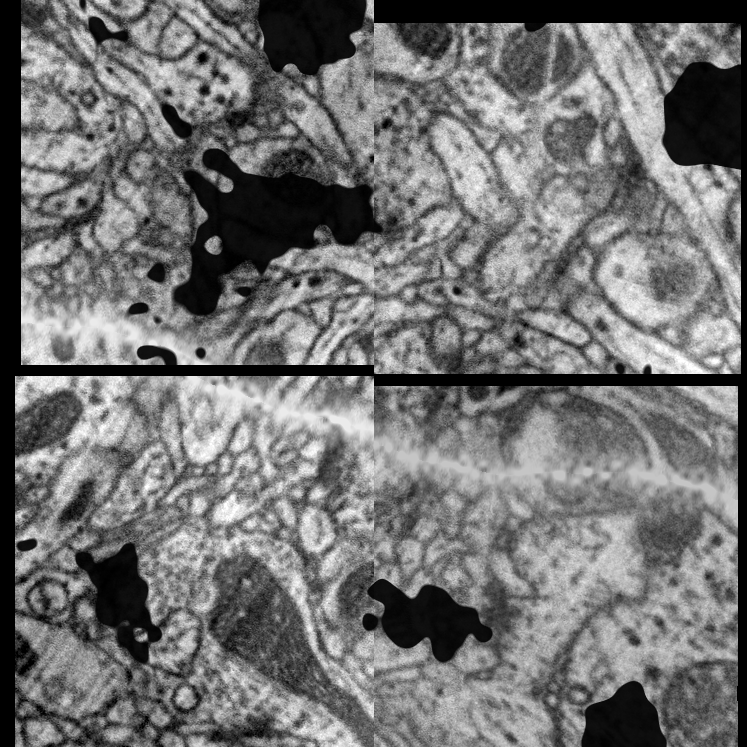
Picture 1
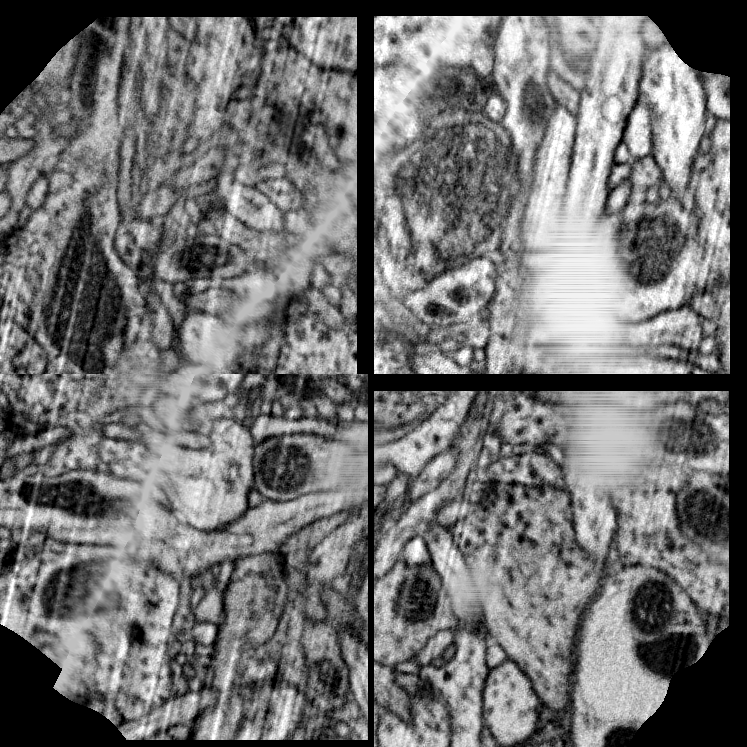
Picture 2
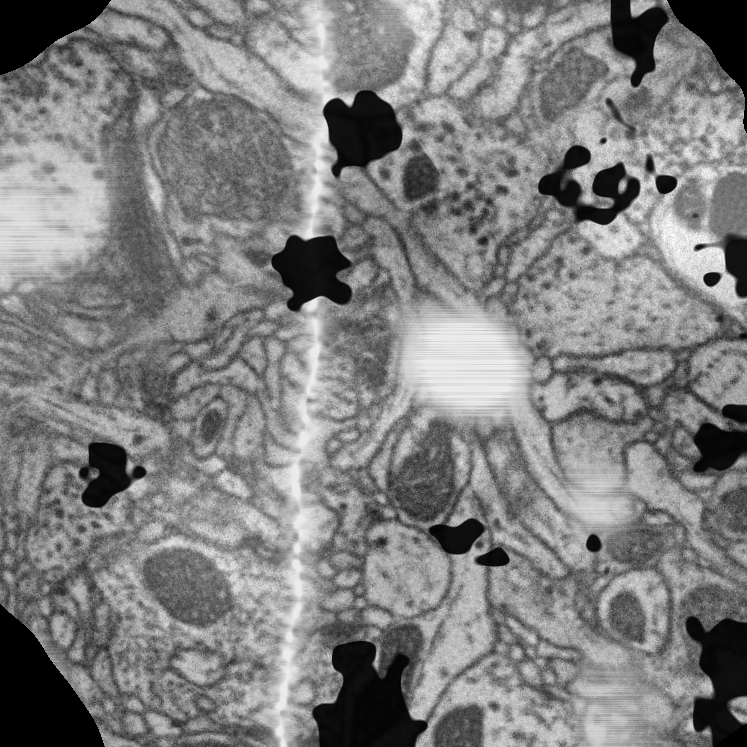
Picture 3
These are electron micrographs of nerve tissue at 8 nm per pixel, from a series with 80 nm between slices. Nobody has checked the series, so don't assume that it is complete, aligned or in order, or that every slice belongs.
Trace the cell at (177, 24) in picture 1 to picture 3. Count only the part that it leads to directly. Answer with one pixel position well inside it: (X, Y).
(742, 505)

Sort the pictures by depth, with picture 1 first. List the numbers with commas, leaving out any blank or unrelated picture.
1, 2, 3

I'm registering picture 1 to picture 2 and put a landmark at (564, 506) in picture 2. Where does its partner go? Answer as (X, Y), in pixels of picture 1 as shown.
(434, 166)

